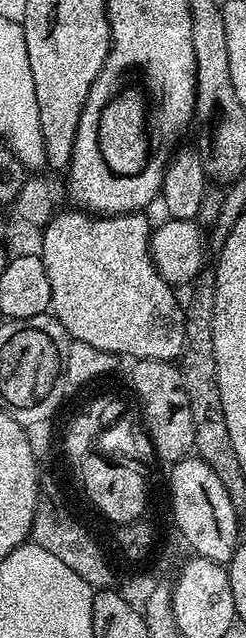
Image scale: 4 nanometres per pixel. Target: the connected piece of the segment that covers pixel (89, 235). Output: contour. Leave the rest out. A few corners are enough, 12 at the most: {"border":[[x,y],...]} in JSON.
{"border":[[143,212],[42,227],[76,342],[175,362],[185,317]]}

